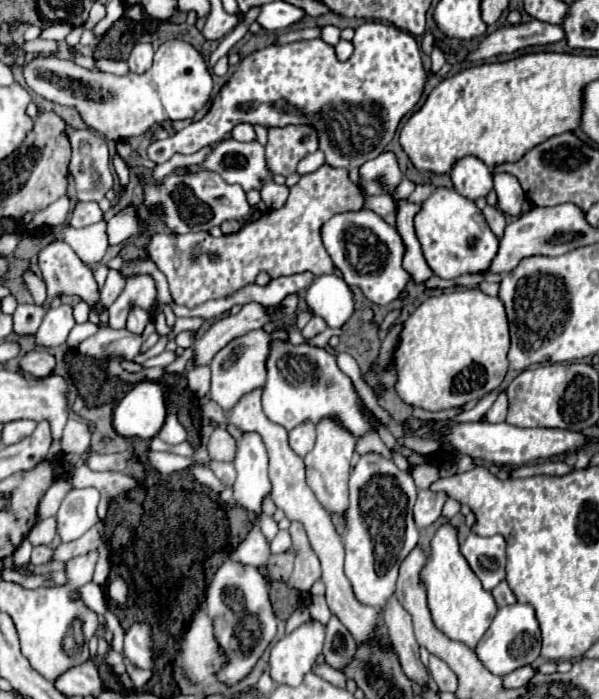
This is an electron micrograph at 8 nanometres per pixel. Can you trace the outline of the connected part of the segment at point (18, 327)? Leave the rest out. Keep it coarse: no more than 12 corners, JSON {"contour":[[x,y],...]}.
{"contour":[[18,305],[14,331],[36,333],[46,309],[38,305]]}

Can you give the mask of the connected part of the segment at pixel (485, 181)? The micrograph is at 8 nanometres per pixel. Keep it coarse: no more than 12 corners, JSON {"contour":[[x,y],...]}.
{"contour":[[476,157],[450,171],[454,189],[470,201],[492,191],[492,173]]}

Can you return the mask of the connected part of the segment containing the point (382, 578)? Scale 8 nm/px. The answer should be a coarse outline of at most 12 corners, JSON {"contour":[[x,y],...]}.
{"contour":[[368,453],[350,475],[346,577],[382,607],[418,543],[416,485]]}

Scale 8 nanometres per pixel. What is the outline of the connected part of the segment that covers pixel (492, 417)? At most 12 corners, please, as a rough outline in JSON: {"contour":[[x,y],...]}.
{"contour":[[500,393],[496,403],[486,411],[488,423],[506,421],[508,399]]}

